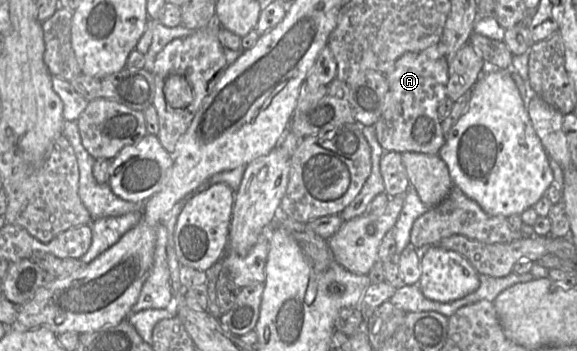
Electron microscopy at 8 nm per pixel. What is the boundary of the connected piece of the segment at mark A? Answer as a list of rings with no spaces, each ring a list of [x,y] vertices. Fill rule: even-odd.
[[[439,41],[422,51],[406,52],[385,76],[389,91],[383,112],[374,124],[379,144],[385,151],[438,154],[445,142],[438,107],[447,98],[446,46]]]

